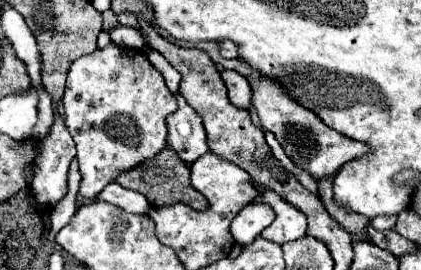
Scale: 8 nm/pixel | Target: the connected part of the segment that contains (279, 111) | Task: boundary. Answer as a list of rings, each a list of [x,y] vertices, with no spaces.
[[[260,77],[260,87],[252,95],[252,105],[256,107],[256,111],[260,115],[262,127],[266,127],[268,131],[272,131],[276,135],[278,143],[284,147],[284,153],[302,171],[310,173],[316,183],[320,183],[324,177],[330,177],[346,161],[362,157],[368,151],[368,147],[364,143],[346,139],[344,135],[326,127],[310,109],[304,109],[298,103],[292,103],[292,99],[272,79]]]

